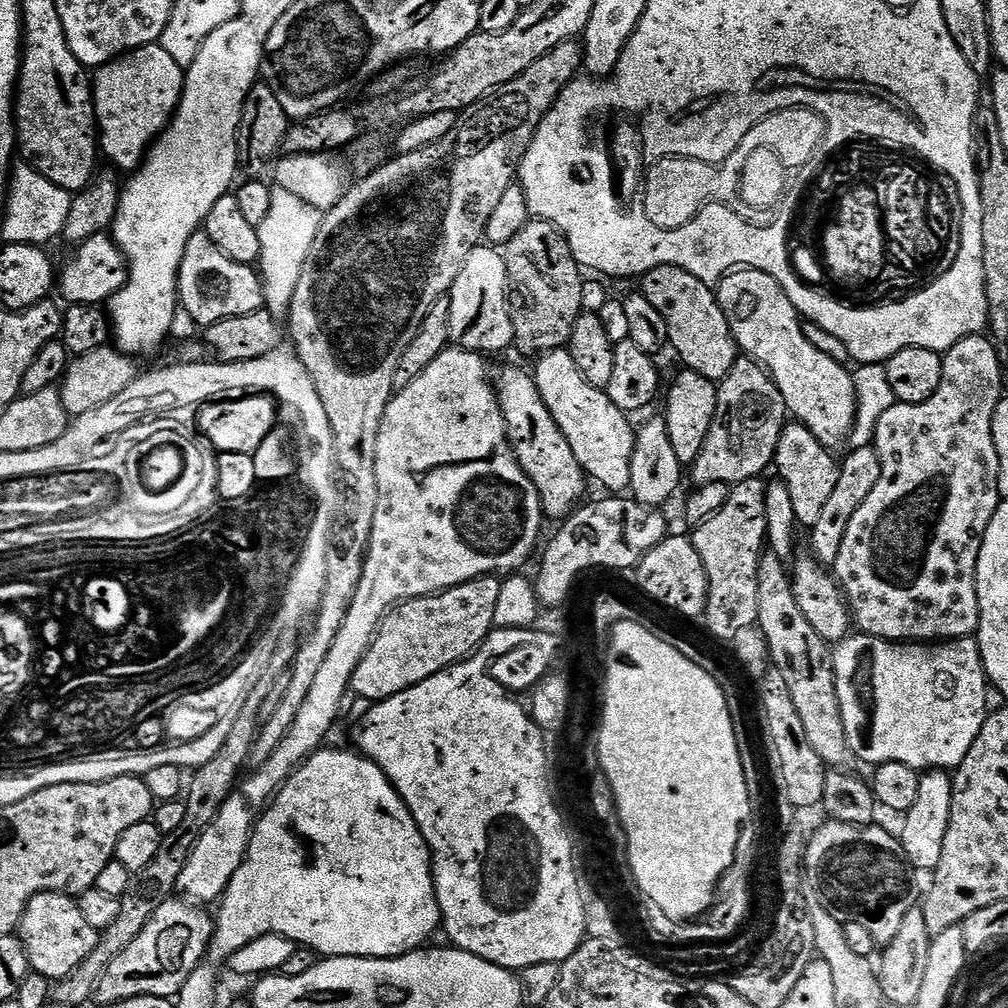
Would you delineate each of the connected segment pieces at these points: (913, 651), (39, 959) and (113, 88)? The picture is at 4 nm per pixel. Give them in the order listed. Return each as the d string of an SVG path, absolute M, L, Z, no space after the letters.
M863 634L849 635L848 639L839 641L835 645L832 652L832 669L834 670L834 678L836 679L836 693L838 694L838 702L842 706L842 726L846 726L846 742L850 742L850 750L853 757L857 761L865 760L871 766L879 766L886 762L902 762L906 766L917 770L955 770L960 767L960 763L966 758L966 754L970 754L970 746L974 746L974 742L978 738L978 734L984 725L984 719L989 715L986 710L986 690L989 686L988 675L984 672L984 663L982 662L982 654L980 646L975 639L965 638L962 640L946 640L943 642L897 642L895 640L883 640L877 636L865 636Z
M43 892L30 898L20 919L18 939L28 955L29 969L42 974L50 982L59 982L74 974L74 970L94 954L100 933L87 924L79 903L73 897L62 892Z
M160 43L147 44L117 56L109 64L103 64L95 73L92 85L92 103L96 106L96 123L98 125L98 144L104 152L117 164L115 167L121 173L131 174L144 162L153 144L161 132L168 127L180 104L180 96L184 93L184 78L186 72L166 54Z

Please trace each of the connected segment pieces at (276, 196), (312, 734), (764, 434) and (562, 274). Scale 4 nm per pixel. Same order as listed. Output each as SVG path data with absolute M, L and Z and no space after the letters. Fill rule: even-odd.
M275 185L271 192L270 213L259 230L260 259L258 274L263 286L267 311L277 318L287 317L294 298L294 290L302 274L302 266L309 257L310 249L318 236L323 220L323 211L304 202L302 198Z
M449 346L442 354L438 354L438 358L434 358L434 362L430 362L430 366L426 366L426 370L422 370L422 374L418 374L418 378L414 378L414 382L410 382L410 386L399 389L393 395L392 401L386 406L386 414L382 418L382 426L378 430L378 450L376 451L378 510L374 510L374 530L370 534L368 553L364 559L362 582L358 582L358 590L350 602L350 610L342 622L342 630L338 630L338 634L334 637L334 642L330 645L330 651L327 652L321 668L318 669L317 676L314 677L314 683L310 686L310 694L306 694L301 708L298 709L298 718L294 718L294 726L290 726L289 732L286 733L286 738L282 738L282 743L278 745L278 750L274 750L274 754L270 754L270 758L266 758L266 762L262 762L262 766L251 771L250 776L247 777L245 775L239 781L238 786L234 787L231 794L226 798L226 802L222 802L222 810L218 810L214 822L210 822L210 826L206 826L202 838L198 838L190 858L186 858L186 866L182 866L182 875L180 875L176 883L176 892L181 897L187 898L200 906L209 906L208 904L215 905L220 897L223 896L230 886L234 874L238 874L238 866L242 866L242 862L246 858L248 847L252 841L252 831L256 829L256 823L259 822L260 815L268 809L268 805L276 797L280 787L296 773L297 768L309 756L313 756L321 745L327 741L324 739L327 738L328 731L335 726L336 719L340 716L340 703L343 702L344 695L349 695L354 672L358 670L362 658L370 650L370 646L380 629L381 620L396 605L403 604L406 600L416 600L419 596L434 596L437 592L444 592L447 588L456 588L459 584L476 580L480 576L504 578L509 574L519 573L523 569L520 567L531 558L532 551L536 548L536 543L538 543L537 548L541 543L540 531L543 530L544 524L546 525L544 507L534 482L530 482L526 470L522 470L522 466L516 461L516 456L512 452L512 444L508 441L506 422L500 409L500 398L497 389L493 385L492 388L488 385L488 364L484 360L487 359L481 353L467 352L464 348Z
M737 358L730 374L719 381L716 390L716 413L710 426L710 434L706 434L706 442L702 446L702 454L690 465L692 484L697 488L712 482L726 482L733 486L746 482L755 476L763 477L764 471L773 467L776 459L776 447L790 413L778 386L772 381L772 376L751 358Z
M532 218L514 235L513 240L503 249L502 255L508 271L508 304L512 308L515 351L520 351L524 356L539 358L559 348L567 348L574 334L574 322L578 322L584 311L582 286L585 281L582 269L570 250L568 239L553 224Z

